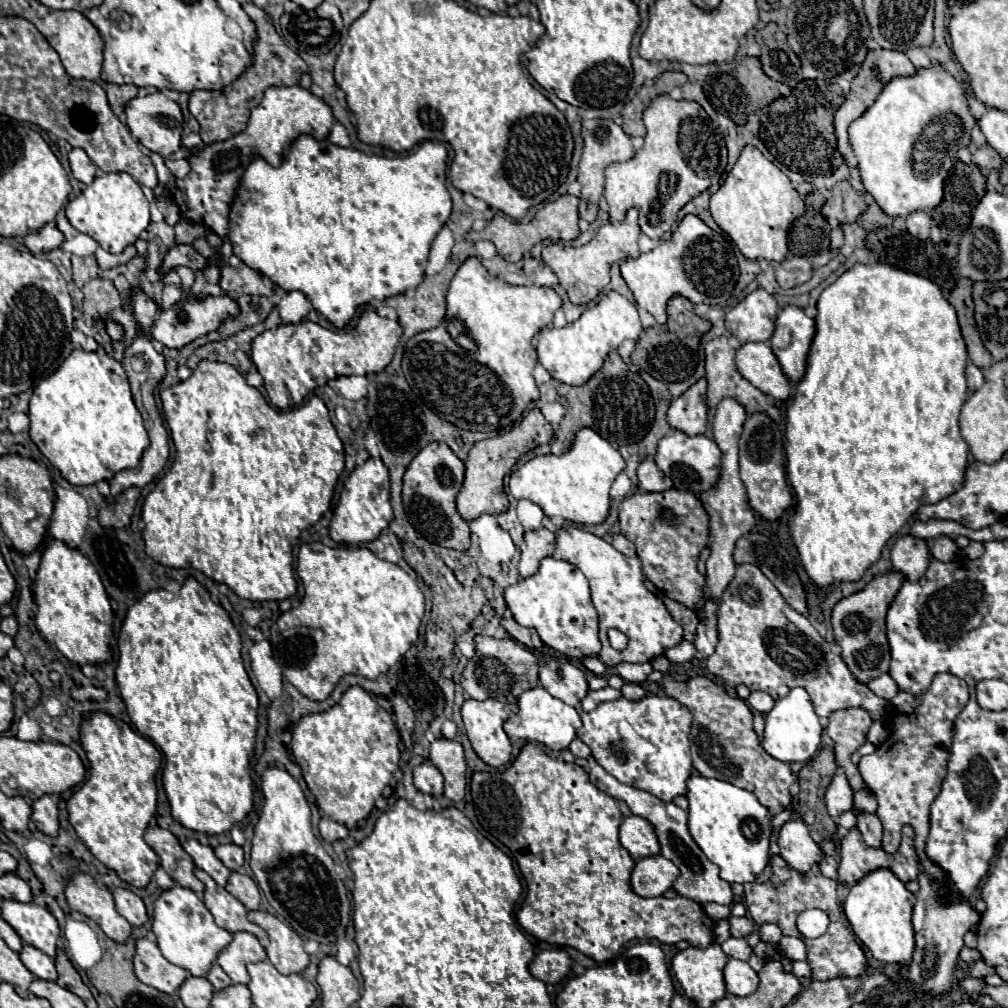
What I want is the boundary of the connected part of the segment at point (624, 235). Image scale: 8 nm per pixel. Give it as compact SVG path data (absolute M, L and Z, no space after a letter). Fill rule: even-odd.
M630 208L626 218L620 224L604 224L598 234L584 246L564 246L562 244L550 244L542 250L542 260L546 266L552 268L552 272L558 276L560 286L566 290L568 298L572 304L586 304L592 302L598 292L610 282L610 266L614 262L640 256L638 248L638 236L640 236L640 226L638 226L638 212L636 208Z

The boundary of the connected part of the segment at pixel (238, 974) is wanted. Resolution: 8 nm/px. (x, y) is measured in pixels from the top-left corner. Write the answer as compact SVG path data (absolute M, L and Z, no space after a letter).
M236 932L232 942L226 948L222 948L216 958L216 962L230 976L230 980L238 984L248 984L246 964L260 960L266 960L266 952L258 938L248 932Z

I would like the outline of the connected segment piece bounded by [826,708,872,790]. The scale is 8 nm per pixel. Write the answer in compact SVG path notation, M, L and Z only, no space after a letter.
M848 708L848 710L836 710L830 716L828 722L828 736L834 742L834 754L836 764L844 770L852 790L862 790L864 782L860 780L858 768L852 764L850 756L866 742L868 728L872 726L872 718L862 708Z

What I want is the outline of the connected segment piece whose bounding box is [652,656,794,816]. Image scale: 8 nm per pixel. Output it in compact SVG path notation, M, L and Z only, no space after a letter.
M658 656L656 660L652 660L652 666L654 670L660 670L664 674L664 680L662 680L664 692L676 698L680 704L684 704L694 716L692 732L690 732L692 766L704 778L724 780L756 794L760 804L768 808L770 816L776 816L782 810L786 810L792 802L790 786L794 782L794 774L784 762L774 760L760 746L760 738L752 728L752 712L748 704L740 698L728 696L722 686L714 684L706 676L694 676L686 682L674 682L668 676L670 662L664 656Z

